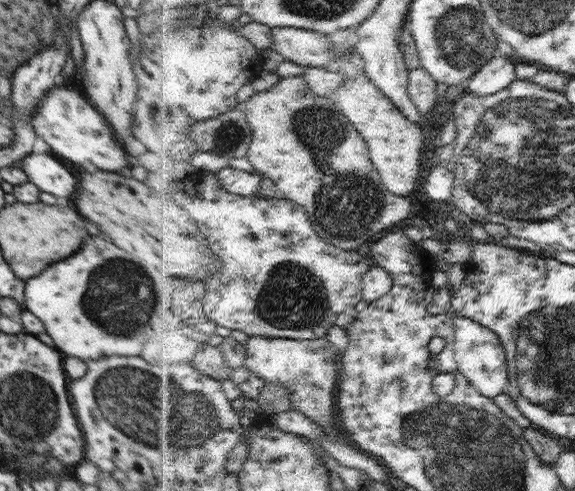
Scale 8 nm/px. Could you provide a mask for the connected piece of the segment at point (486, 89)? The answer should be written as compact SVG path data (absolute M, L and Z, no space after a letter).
M498 55L468 81L468 91L472 96L489 97L509 89L518 79L516 63L511 63L509 57Z

